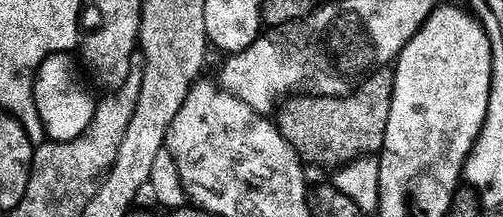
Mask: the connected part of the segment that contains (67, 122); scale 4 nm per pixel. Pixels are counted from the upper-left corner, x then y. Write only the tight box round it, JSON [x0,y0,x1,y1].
[32,53,97,142]

